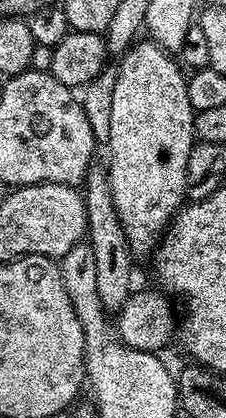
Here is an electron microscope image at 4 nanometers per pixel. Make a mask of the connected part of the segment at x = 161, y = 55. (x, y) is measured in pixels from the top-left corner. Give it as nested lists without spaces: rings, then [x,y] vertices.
[[[135,43],[121,57],[118,68],[118,77],[114,80],[114,89],[110,92],[110,164],[108,163],[108,175],[110,177],[110,189],[112,200],[116,202],[116,214],[120,214],[120,222],[124,226],[124,234],[130,240],[130,250],[135,254],[147,252],[153,253],[157,249],[165,231],[170,226],[171,220],[178,215],[186,200],[186,171],[188,170],[188,154],[194,149],[196,137],[194,134],[194,108],[188,102],[188,76],[180,67],[179,61],[171,53],[162,49],[156,43]]]

